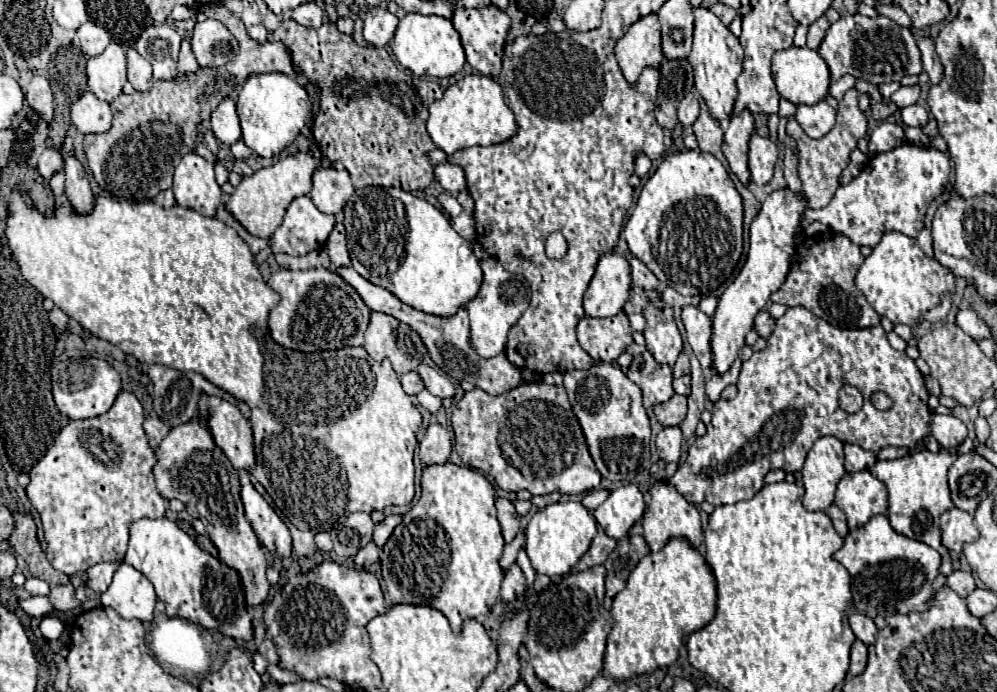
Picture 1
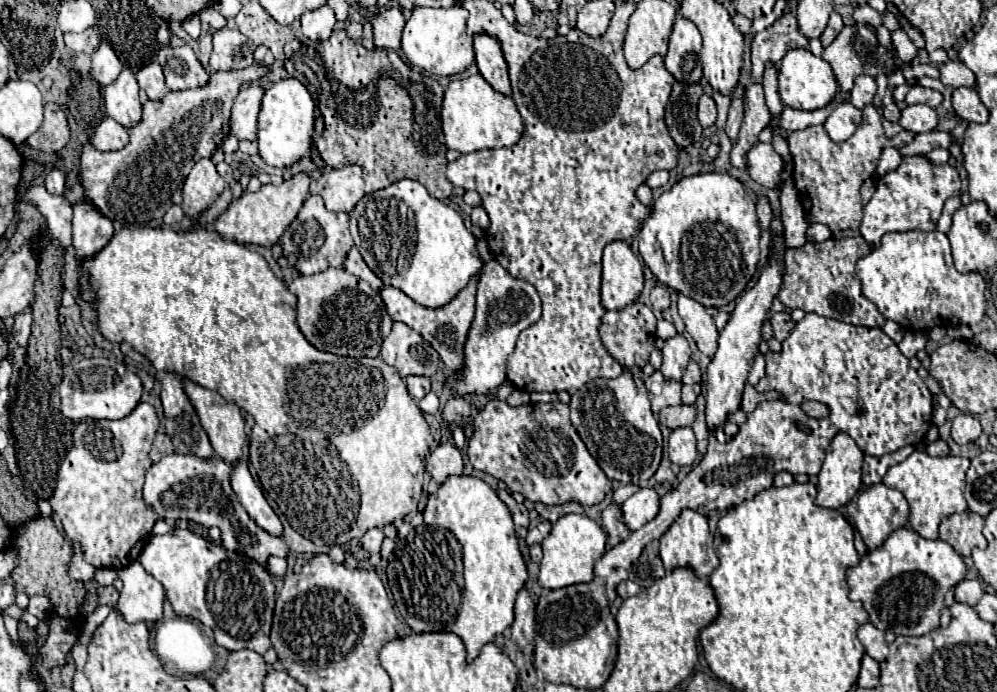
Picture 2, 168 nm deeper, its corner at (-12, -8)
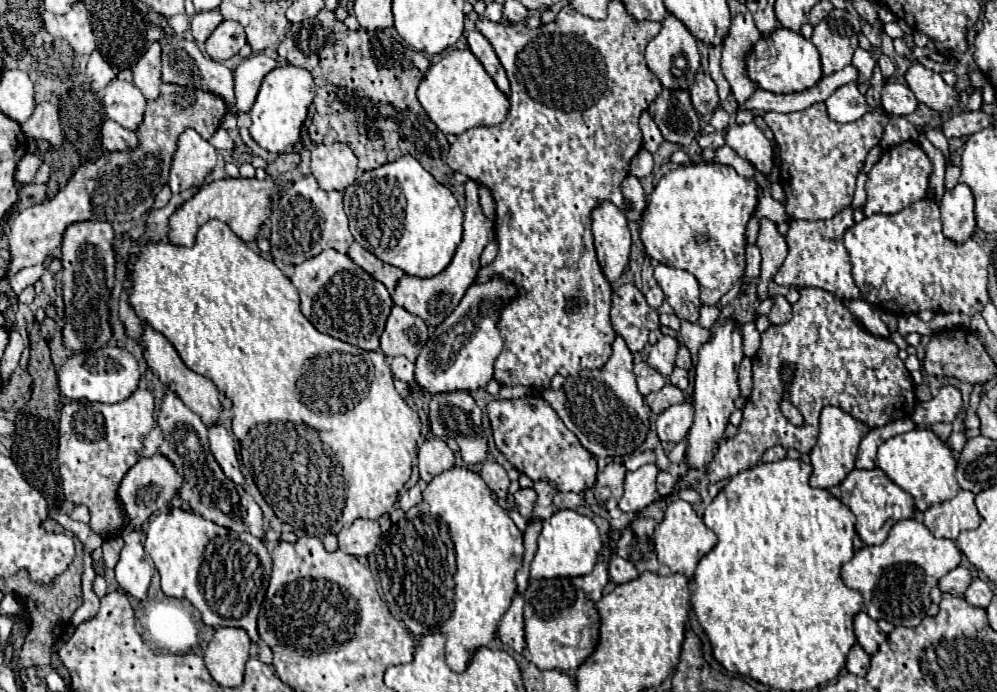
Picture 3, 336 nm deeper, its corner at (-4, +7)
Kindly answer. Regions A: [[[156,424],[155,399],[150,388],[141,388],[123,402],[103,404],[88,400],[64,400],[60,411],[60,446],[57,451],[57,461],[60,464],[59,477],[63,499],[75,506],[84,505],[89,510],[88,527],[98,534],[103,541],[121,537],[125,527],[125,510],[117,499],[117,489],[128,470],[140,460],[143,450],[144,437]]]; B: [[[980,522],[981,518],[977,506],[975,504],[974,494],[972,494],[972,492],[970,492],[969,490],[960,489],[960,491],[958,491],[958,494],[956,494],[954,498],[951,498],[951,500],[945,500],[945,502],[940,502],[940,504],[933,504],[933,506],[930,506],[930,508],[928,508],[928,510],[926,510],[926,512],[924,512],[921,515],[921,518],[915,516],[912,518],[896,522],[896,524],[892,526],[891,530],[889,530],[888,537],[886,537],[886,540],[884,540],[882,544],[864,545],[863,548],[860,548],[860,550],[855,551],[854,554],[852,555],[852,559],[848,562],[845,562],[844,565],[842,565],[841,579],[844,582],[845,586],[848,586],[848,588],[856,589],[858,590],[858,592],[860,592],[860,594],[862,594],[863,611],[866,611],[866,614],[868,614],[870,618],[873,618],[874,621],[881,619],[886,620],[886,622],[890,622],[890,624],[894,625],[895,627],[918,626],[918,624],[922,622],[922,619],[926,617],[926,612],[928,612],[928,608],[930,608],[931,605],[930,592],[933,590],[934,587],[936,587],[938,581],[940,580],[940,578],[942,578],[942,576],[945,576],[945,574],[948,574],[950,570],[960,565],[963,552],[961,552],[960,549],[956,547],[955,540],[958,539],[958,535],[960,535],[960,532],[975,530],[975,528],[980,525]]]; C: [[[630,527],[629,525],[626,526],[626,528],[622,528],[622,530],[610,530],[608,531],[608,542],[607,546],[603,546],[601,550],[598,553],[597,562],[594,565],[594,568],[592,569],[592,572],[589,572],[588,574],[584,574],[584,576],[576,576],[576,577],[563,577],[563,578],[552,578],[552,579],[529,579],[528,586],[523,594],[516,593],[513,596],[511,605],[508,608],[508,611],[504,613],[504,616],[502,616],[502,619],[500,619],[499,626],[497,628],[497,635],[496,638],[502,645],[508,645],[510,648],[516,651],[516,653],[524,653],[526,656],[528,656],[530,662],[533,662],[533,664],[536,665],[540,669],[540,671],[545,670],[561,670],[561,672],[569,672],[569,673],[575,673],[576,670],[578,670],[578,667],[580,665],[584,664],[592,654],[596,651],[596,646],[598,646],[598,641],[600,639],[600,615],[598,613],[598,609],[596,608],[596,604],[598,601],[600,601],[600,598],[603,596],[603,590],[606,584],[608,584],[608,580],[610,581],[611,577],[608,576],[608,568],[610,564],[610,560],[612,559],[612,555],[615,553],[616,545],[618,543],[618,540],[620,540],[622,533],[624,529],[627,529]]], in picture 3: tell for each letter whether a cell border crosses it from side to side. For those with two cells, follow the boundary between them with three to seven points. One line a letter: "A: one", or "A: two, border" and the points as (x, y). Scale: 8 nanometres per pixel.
A: one
B: two, border (921, 517), (923, 524), (934, 535), (954, 541)
C: two, border (523, 594), (522, 612), (525, 652)

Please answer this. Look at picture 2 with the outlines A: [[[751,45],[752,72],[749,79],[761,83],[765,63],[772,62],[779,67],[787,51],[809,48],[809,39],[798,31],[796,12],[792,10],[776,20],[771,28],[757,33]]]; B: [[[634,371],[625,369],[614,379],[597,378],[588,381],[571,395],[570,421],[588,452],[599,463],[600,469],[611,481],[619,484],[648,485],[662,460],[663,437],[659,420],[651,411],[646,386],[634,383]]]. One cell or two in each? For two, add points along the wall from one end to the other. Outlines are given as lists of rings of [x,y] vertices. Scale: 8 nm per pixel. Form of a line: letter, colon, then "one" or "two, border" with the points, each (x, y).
A: one
B: one

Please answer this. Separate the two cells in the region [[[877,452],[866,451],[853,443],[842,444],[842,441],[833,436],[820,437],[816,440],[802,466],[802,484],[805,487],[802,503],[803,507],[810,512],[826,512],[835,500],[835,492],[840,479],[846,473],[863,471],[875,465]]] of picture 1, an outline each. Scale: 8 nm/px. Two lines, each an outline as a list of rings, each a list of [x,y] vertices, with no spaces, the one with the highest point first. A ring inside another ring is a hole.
[[[833,436],[816,440],[802,466],[805,487],[802,503],[810,512],[826,512],[835,500],[840,479],[846,475],[842,441]]]
[[[853,443],[843,444],[844,450],[844,468],[848,473],[863,471],[872,468],[877,460],[877,452],[866,451]]]

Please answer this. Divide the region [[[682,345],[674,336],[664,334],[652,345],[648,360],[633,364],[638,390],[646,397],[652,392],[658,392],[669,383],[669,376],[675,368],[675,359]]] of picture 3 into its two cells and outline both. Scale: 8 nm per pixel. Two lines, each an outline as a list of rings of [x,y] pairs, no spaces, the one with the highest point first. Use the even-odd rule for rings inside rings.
[[[664,334],[660,340],[652,345],[648,357],[648,364],[666,378],[671,376],[675,368],[675,359],[679,347],[682,345],[674,336]]]
[[[647,361],[633,364],[633,372],[636,376],[638,390],[644,397],[652,392],[658,392],[658,390],[669,383],[669,378],[661,375]]]

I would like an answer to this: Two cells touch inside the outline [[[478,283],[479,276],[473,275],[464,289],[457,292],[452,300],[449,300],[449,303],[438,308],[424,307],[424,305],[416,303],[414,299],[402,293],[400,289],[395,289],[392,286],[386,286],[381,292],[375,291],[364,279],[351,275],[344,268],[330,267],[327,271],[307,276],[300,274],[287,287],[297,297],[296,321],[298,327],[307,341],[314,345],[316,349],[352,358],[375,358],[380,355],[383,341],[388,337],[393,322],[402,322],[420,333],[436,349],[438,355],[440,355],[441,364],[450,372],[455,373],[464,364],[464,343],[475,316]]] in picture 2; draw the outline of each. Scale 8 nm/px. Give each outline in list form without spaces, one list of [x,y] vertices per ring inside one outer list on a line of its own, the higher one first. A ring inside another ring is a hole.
[[[330,267],[314,275],[300,274],[287,287],[297,297],[298,327],[316,349],[352,358],[380,355],[393,320],[380,292],[372,289],[364,279],[351,275],[344,268]]]
[[[473,275],[468,280],[468,284],[464,289],[457,292],[452,300],[449,300],[449,303],[438,308],[424,307],[424,305],[416,303],[414,299],[402,293],[400,289],[395,289],[392,286],[386,286],[386,288],[382,289],[380,296],[382,296],[388,314],[391,316],[393,322],[402,322],[420,333],[436,349],[438,355],[440,355],[441,364],[450,372],[455,373],[464,364],[464,343],[475,316],[475,300],[478,283],[479,276]]]

